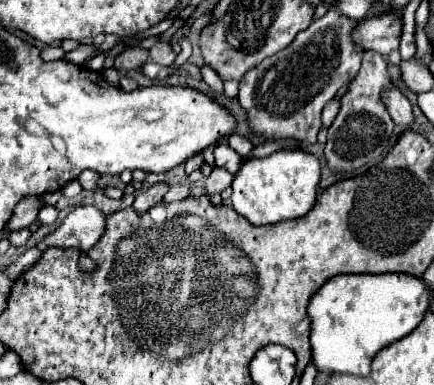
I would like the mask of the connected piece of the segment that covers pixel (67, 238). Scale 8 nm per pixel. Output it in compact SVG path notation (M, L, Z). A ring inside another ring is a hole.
M76 206L52 234L36 242L36 248L42 252L46 248L80 248L86 252L102 236L104 214L96 206Z

